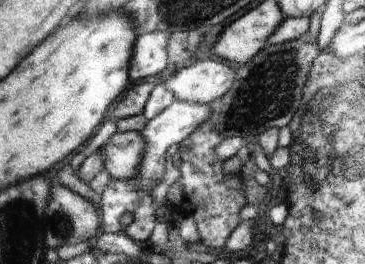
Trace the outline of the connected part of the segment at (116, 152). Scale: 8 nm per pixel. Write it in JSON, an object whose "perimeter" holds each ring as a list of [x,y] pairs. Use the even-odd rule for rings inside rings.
{"perimeter":[[[117,130],[107,141],[102,151],[106,152],[105,169],[112,180],[129,180],[133,178],[135,172],[142,167],[143,158],[146,156],[146,140],[142,133],[137,131]]]}

